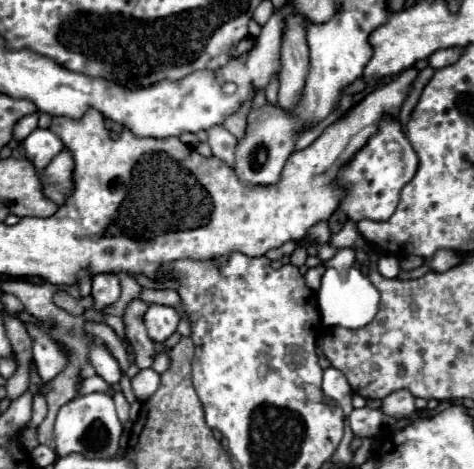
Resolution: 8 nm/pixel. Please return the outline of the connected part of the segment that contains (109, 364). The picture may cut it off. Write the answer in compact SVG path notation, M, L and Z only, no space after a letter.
M97 343L97 345L91 349L89 361L91 361L91 365L95 367L97 375L103 377L109 385L117 385L117 383L119 383L119 379L121 379L119 363L117 363L115 357L103 347L103 343Z

